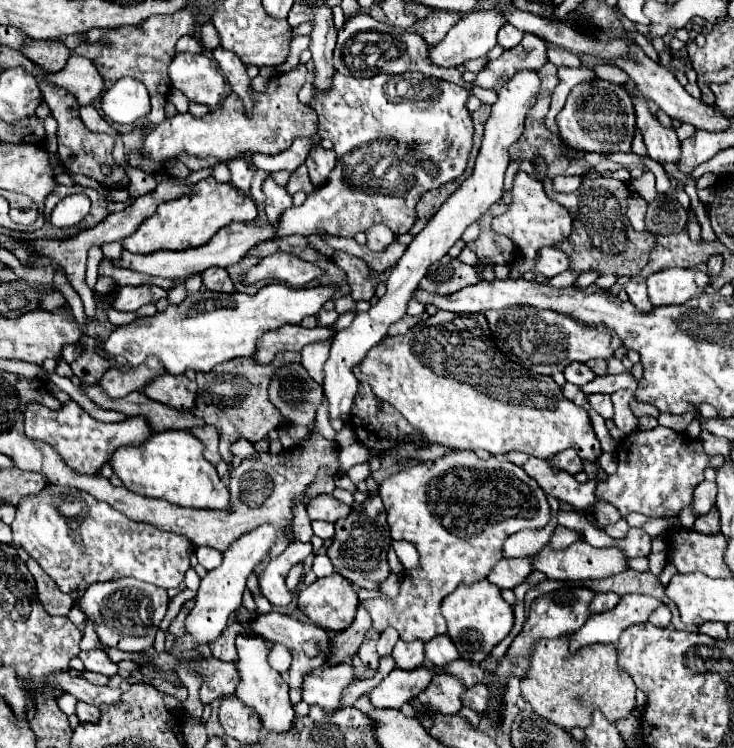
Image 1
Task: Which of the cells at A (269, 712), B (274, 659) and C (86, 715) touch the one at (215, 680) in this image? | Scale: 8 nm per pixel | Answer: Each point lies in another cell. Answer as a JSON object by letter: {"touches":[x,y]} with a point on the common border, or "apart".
{"A":{"touches":[239,676]},"B":"apart","C":"apart"}

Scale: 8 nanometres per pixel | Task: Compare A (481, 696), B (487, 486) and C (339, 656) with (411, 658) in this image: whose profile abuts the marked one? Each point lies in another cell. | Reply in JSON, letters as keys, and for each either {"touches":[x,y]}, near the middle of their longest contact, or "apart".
{"A":"apart","B":{"touches":[411,640]},"C":"apart"}

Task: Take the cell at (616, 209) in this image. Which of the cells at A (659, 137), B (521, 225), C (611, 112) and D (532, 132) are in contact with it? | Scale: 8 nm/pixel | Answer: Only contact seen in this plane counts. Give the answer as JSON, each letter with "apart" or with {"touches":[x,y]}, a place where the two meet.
{"A":"apart","B":{"touches":[563,206]},"C":"apart","D":{"touches":[545,168]}}

